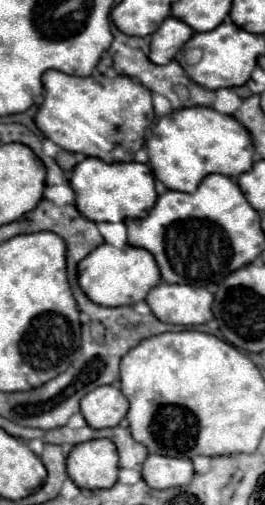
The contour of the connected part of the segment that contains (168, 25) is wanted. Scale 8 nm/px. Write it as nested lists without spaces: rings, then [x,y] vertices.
[[[169,16],[151,36],[149,60],[153,60],[155,64],[169,64],[179,52],[179,48],[191,38],[191,34],[193,30],[185,22]]]

